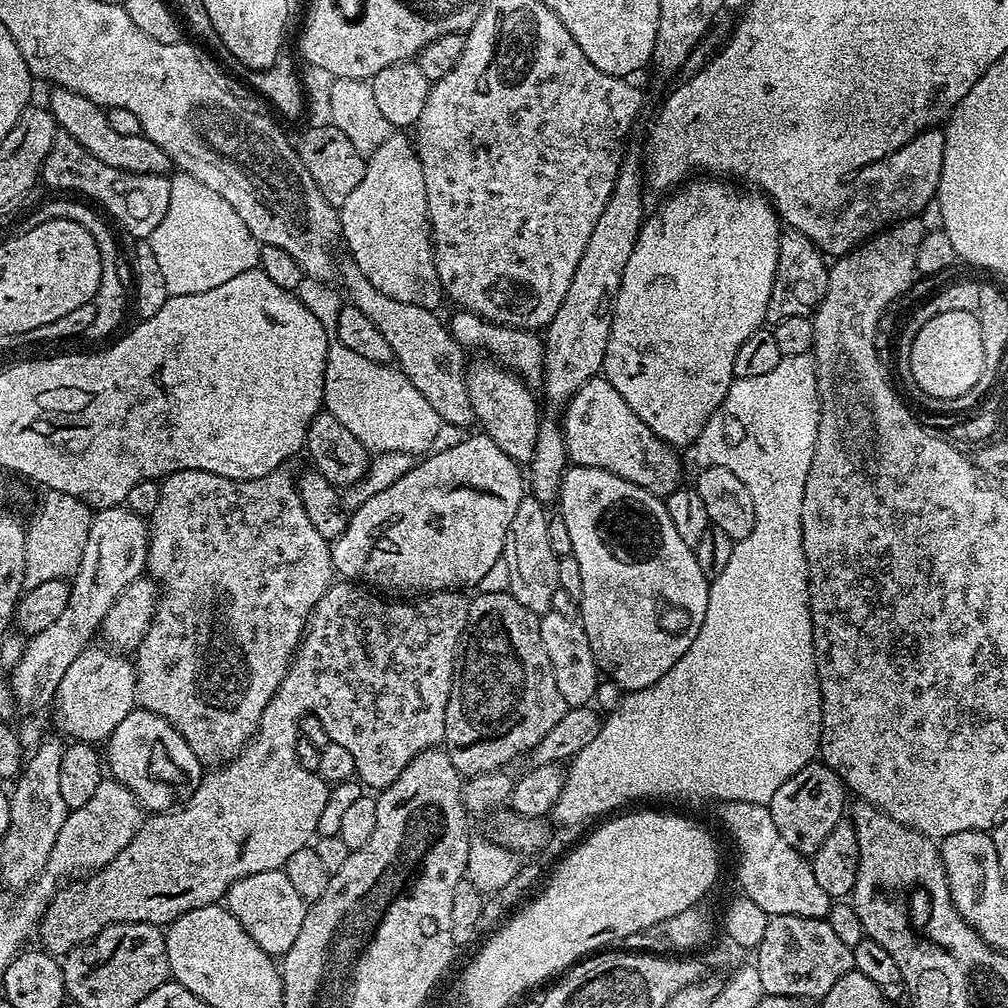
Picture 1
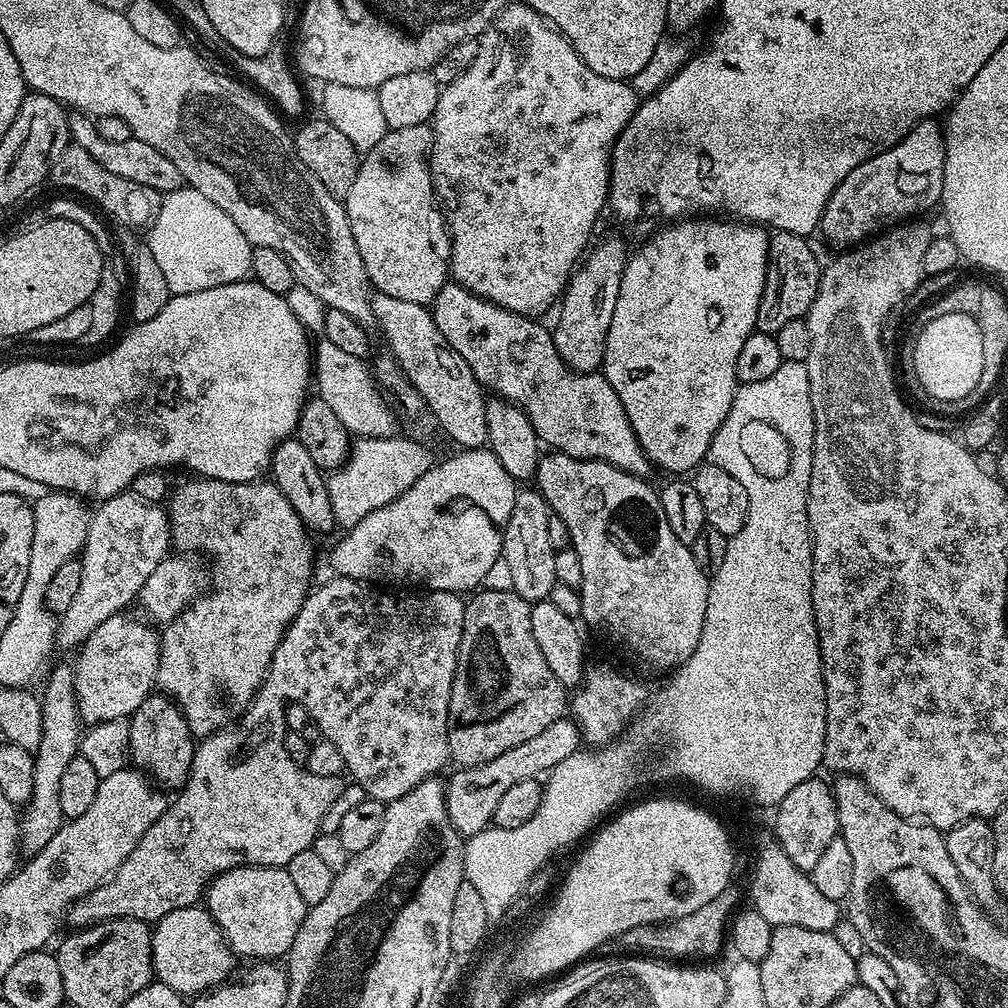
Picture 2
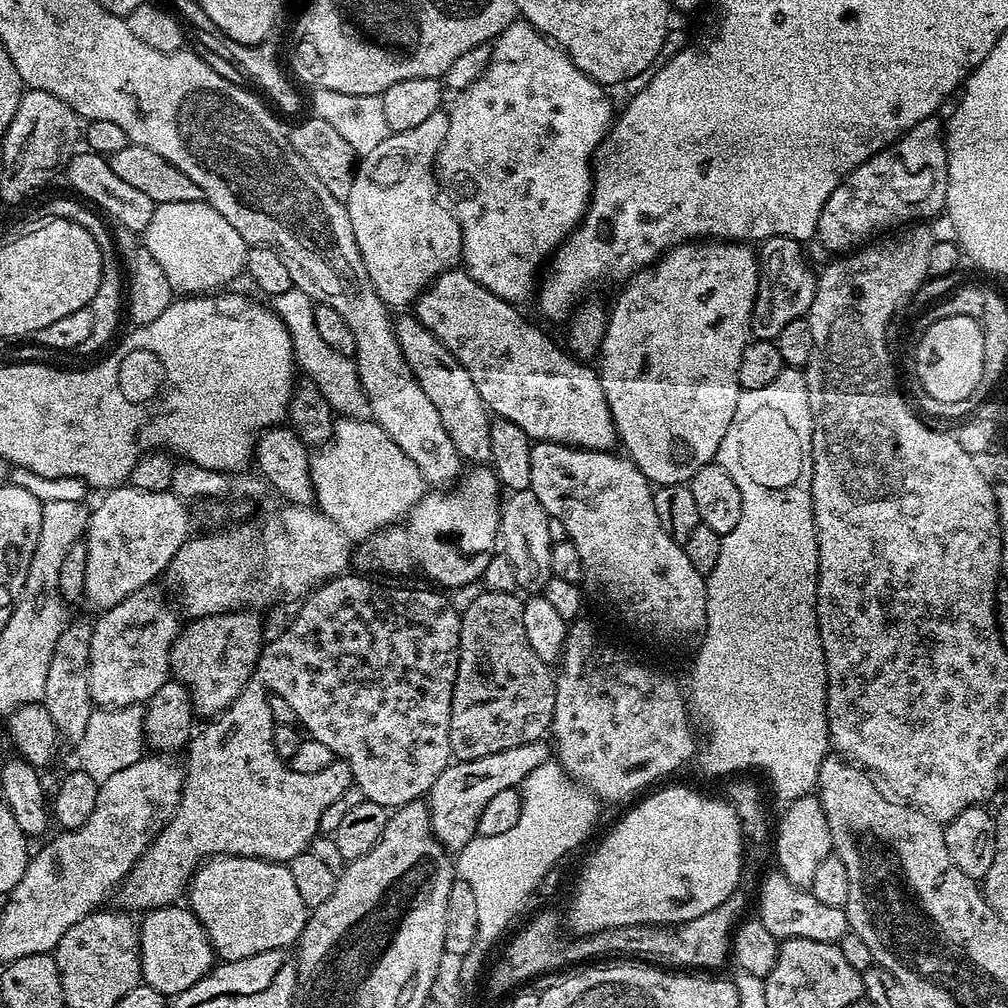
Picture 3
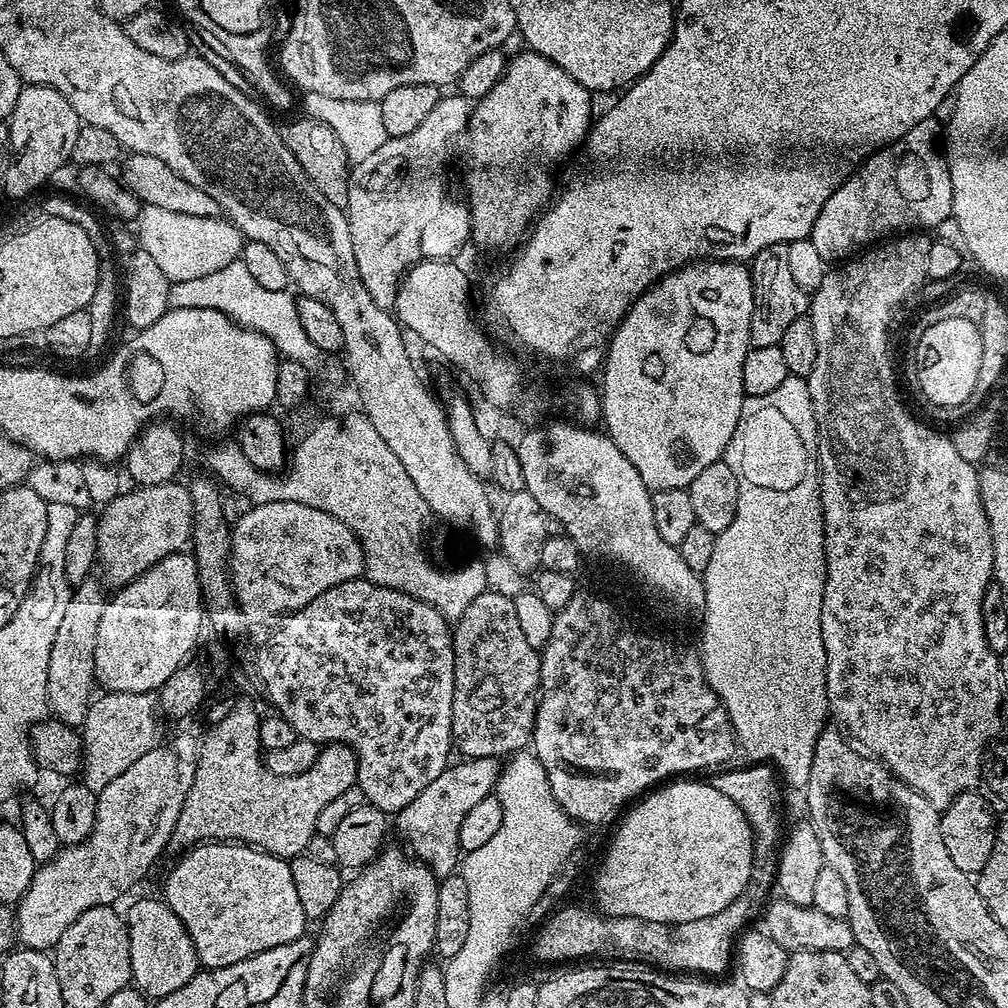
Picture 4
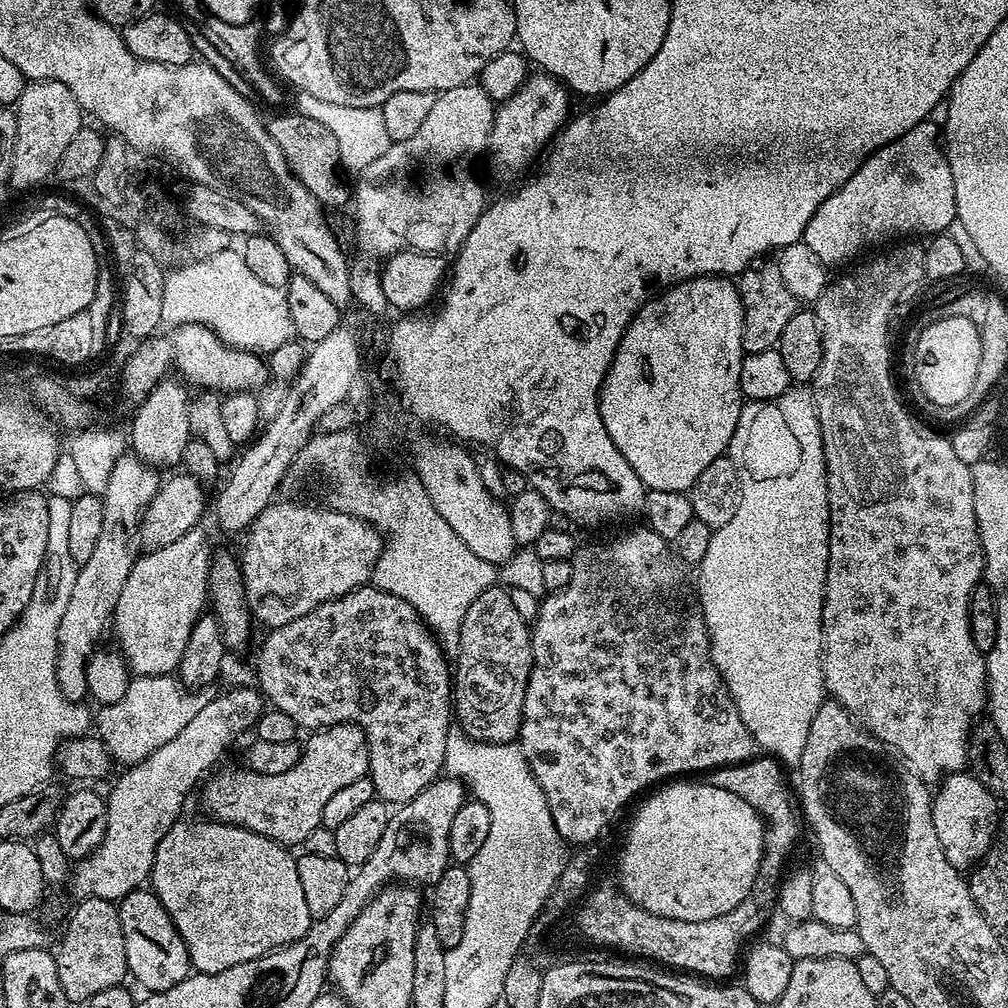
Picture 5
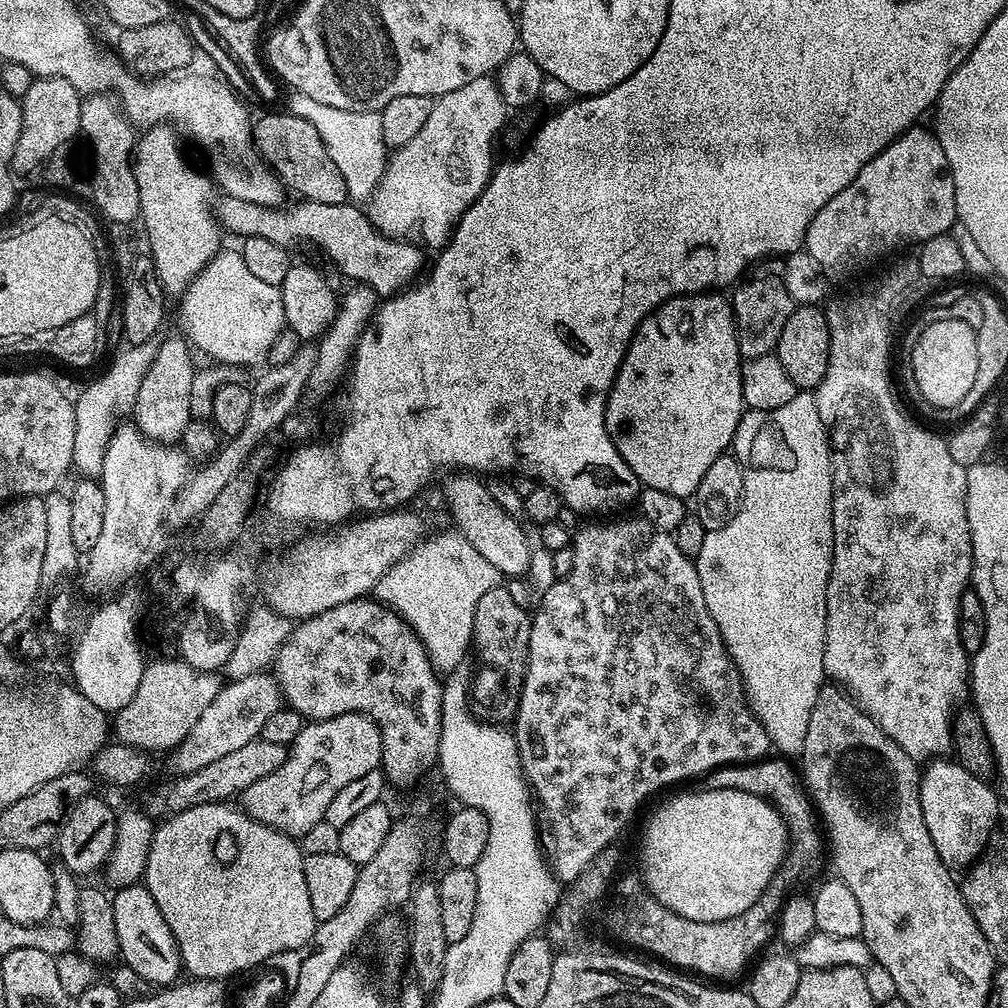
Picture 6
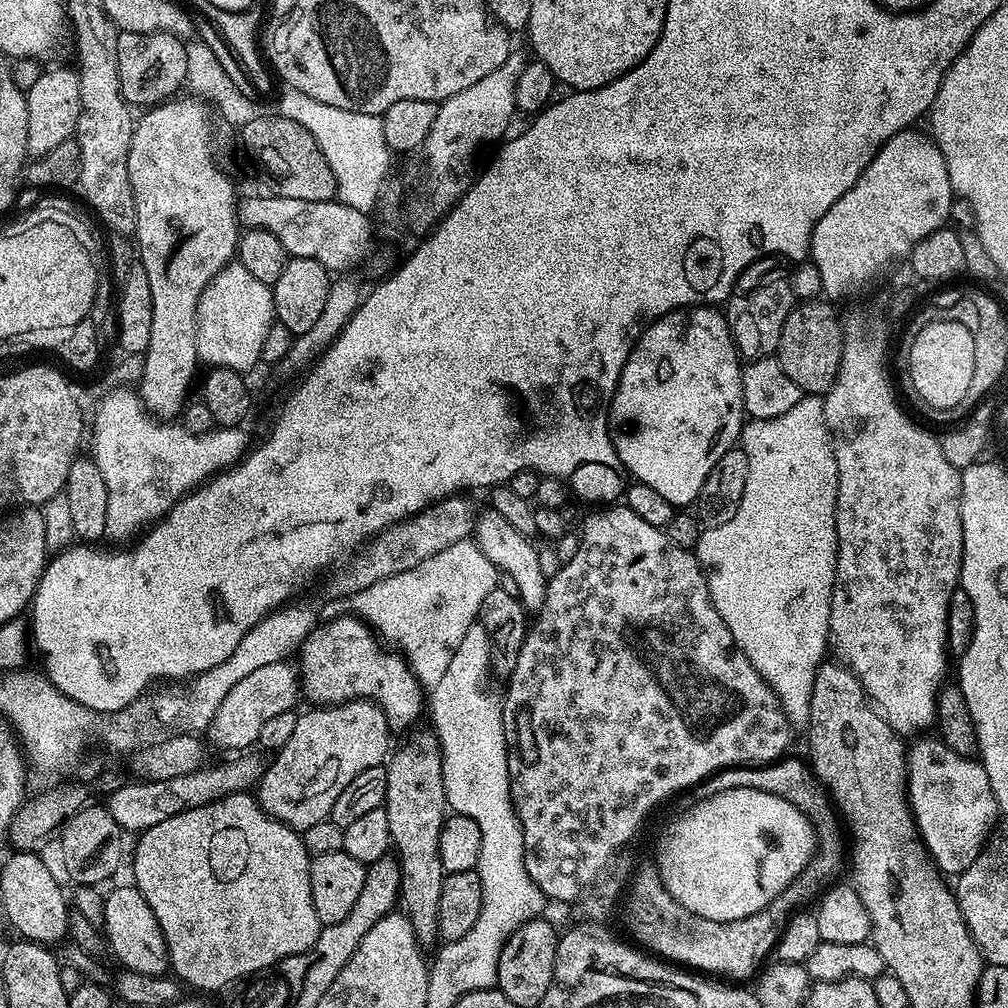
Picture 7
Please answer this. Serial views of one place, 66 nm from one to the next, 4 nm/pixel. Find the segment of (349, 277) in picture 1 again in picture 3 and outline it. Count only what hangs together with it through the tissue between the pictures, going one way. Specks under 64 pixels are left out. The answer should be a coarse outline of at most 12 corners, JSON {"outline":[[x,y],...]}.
{"outline":[[414,314],[398,346],[469,465],[490,454],[490,413],[474,378]]}

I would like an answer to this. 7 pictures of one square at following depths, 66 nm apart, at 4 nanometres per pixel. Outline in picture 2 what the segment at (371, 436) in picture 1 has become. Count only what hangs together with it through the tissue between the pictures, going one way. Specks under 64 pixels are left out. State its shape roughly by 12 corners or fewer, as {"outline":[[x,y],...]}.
{"outline":[[323,338],[319,399],[353,437],[393,435],[373,369]]}

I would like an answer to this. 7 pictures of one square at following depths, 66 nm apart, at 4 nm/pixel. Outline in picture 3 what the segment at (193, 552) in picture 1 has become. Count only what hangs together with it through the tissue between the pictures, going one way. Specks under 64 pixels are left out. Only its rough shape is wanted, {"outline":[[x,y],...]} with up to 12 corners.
{"outline":[[252,610],[181,627],[171,675],[197,717],[249,687],[266,643]]}

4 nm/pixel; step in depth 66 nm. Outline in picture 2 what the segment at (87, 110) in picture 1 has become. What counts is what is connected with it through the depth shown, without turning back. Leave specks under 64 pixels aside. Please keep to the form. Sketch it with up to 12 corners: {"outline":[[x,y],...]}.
{"outline":[[73,111],[71,143],[110,174],[167,194],[184,175],[150,142],[106,142]]}

